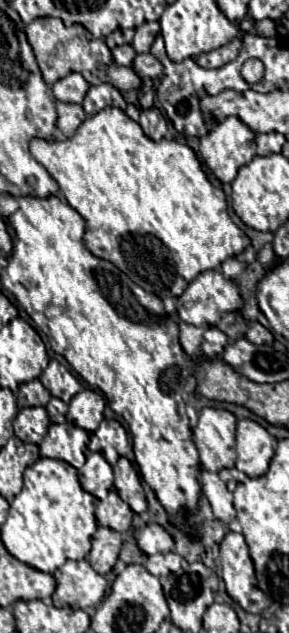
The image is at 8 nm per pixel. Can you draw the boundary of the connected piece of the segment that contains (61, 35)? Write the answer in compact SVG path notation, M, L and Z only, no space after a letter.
M38 18L26 26L26 36L34 50L38 66L42 70L42 76L48 84L54 84L56 80L68 76L70 72L80 72L88 84L108 82L118 90L132 90L132 88L140 88L140 84L142 84L138 74L132 68L118 66L114 62L112 52L108 50L104 40L88 38L90 32L80 24L66 28L60 18Z

